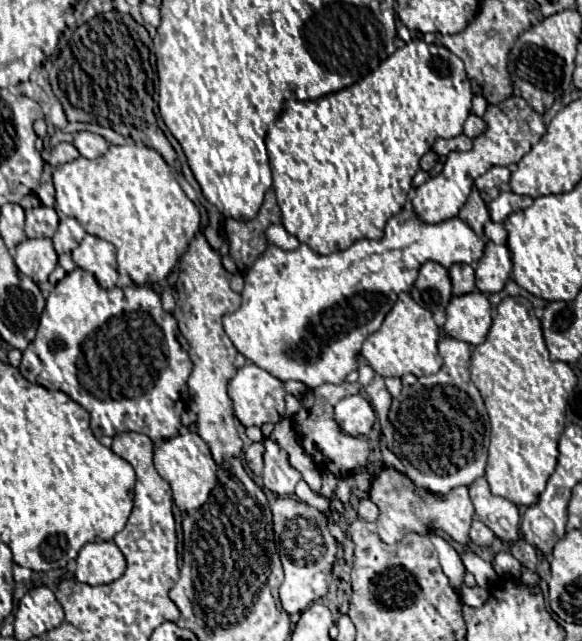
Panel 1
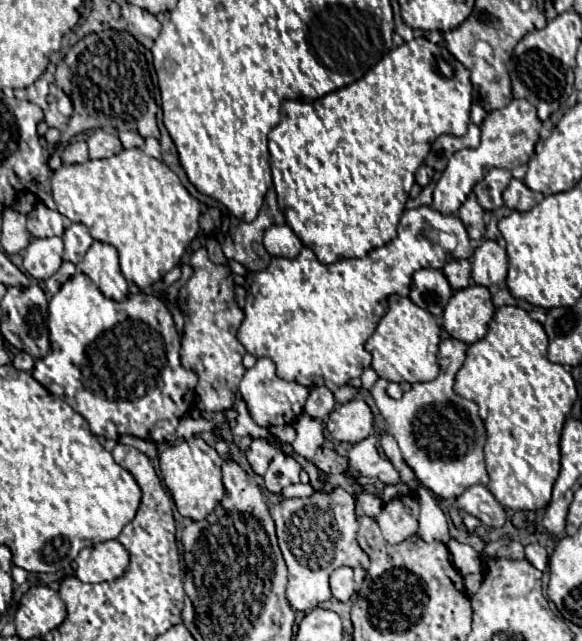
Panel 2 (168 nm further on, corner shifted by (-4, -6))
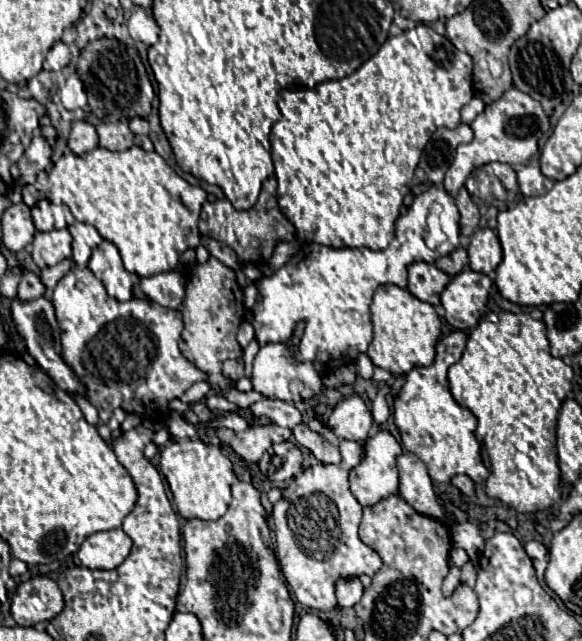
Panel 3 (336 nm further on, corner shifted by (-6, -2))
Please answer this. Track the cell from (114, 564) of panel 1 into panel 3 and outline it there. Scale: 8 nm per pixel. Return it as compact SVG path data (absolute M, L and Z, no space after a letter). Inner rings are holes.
M110 529L86 537L78 557L88 569L116 569L130 553L132 539L122 529Z

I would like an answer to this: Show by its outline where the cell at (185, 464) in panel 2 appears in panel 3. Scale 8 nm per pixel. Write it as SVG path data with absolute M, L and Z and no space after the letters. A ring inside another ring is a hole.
M200 439L172 441L160 453L160 471L166 477L178 513L184 519L220 519L230 503L230 487L236 481L232 461L220 451L220 446Z

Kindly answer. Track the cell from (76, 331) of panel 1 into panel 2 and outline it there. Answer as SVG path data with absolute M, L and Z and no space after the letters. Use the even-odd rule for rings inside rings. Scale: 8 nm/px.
M76 273L50 299L48 331L50 353L36 359L32 377L80 413L94 435L114 441L118 441L120 435L132 435L156 445L176 439L180 419L192 409L198 377L180 363L180 337L174 329L172 313L162 299L138 293L124 301L112 301L104 297L84 273Z

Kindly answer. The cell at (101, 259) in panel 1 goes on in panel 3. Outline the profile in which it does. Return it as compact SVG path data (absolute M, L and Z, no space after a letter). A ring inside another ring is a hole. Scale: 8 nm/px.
M102 241L102 245L94 249L88 267L104 283L110 297L118 301L132 299L132 275L124 269L120 253L110 241Z

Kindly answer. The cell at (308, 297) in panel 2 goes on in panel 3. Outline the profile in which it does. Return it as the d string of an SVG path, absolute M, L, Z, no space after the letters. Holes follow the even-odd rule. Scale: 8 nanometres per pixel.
M430 183L430 187L420 193L410 209L398 217L394 227L394 239L384 251L372 251L368 247L326 247L318 243L304 245L290 261L278 269L272 277L262 277L258 281L258 289L262 301L252 309L254 313L254 331L260 345L280 343L292 337L294 325L304 319L306 329L296 345L296 359L310 361L318 369L320 375L340 367L346 357L354 361L358 353L366 351L372 341L372 321L370 321L370 303L378 285L394 283L402 289L408 281L408 265L414 261L434 263L438 257L450 253L460 247L458 241L458 209L454 205L454 197L444 189ZM438 203L444 209L444 233L446 243L438 249L428 249L424 243L426 237L426 217L430 207Z

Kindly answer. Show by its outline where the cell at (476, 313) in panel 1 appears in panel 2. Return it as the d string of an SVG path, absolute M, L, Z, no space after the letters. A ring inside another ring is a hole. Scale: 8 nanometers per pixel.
M470 285L466 289L460 289L452 295L452 301L444 309L444 329L450 337L464 341L466 345L472 345L486 337L488 327L494 319L494 305L490 299L490 293L482 285Z

